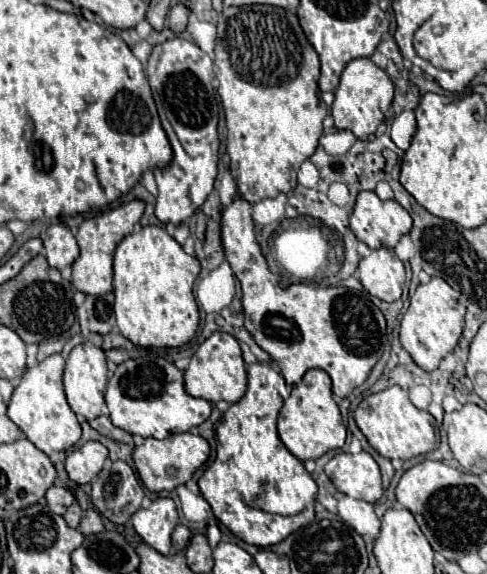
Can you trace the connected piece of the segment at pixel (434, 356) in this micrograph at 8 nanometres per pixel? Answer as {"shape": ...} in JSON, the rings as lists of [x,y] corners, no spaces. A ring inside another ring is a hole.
{"shape":[[[433,277],[429,283],[419,285],[415,295],[411,297],[409,309],[401,319],[399,339],[421,369],[433,371],[439,367],[441,359],[455,349],[461,337],[463,321],[465,321],[465,305],[459,303],[453,287],[449,287],[447,281],[443,281],[441,277]]]}

